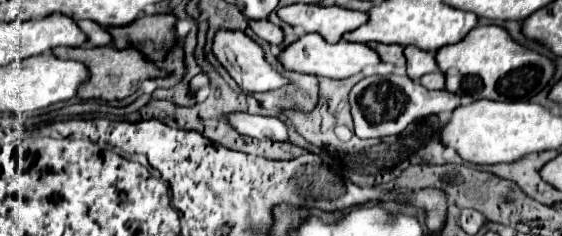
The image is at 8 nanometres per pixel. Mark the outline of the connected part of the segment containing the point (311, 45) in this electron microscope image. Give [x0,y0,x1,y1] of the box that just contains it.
[280,34,380,78]

